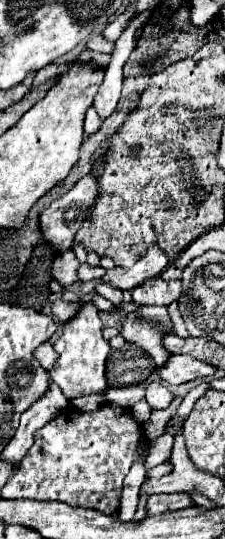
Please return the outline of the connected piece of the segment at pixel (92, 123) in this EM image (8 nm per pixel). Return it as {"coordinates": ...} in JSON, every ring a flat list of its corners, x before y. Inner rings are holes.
{"coordinates":[[89,107,87,117,85,117,85,135,95,133,101,127,101,117,97,115,97,111,93,111,93,107]]}

